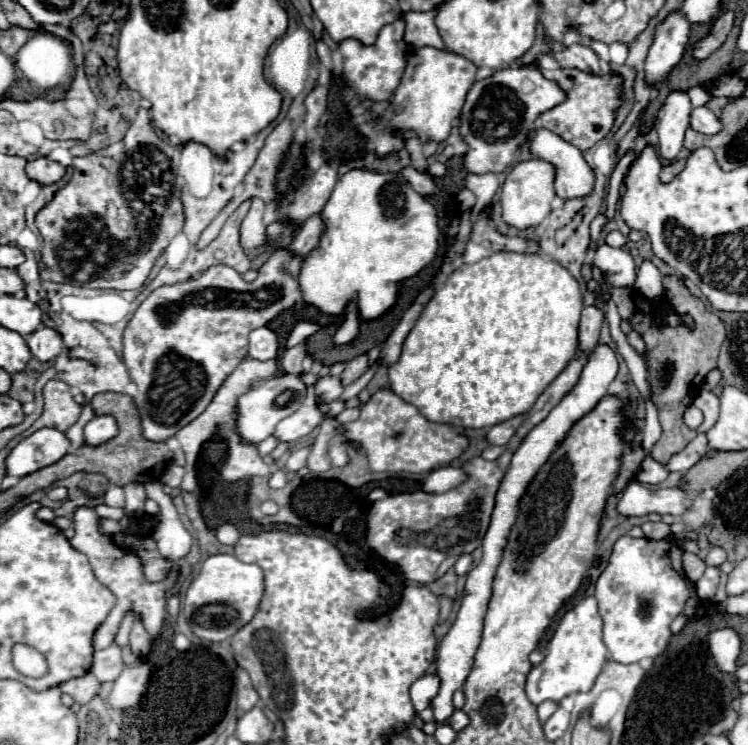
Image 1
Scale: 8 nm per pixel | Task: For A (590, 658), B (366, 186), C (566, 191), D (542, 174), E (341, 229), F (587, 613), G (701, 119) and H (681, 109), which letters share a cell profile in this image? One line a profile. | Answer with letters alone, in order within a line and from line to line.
A F
B E
C
D
G
H

